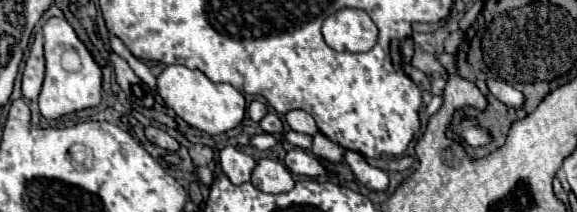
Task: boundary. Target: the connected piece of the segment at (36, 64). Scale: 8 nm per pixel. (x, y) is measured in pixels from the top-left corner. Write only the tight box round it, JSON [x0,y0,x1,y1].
[21,31,45,101]

